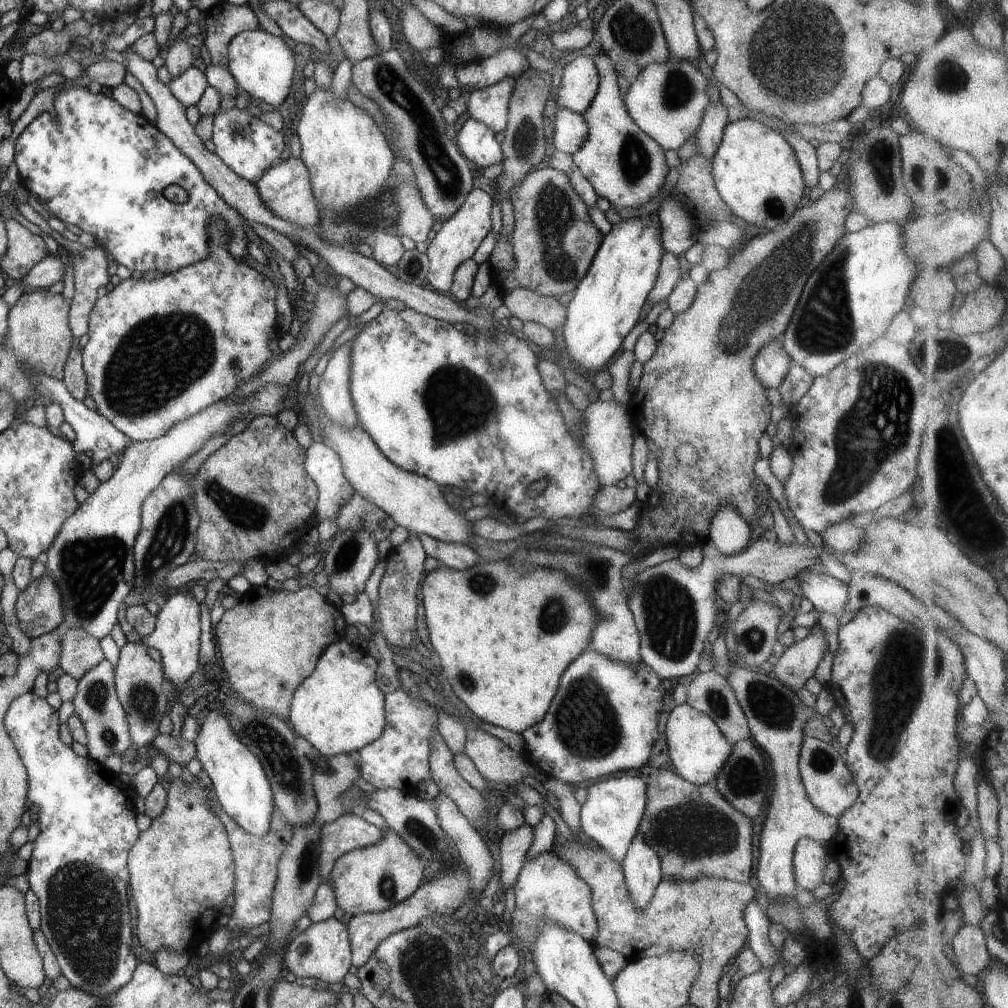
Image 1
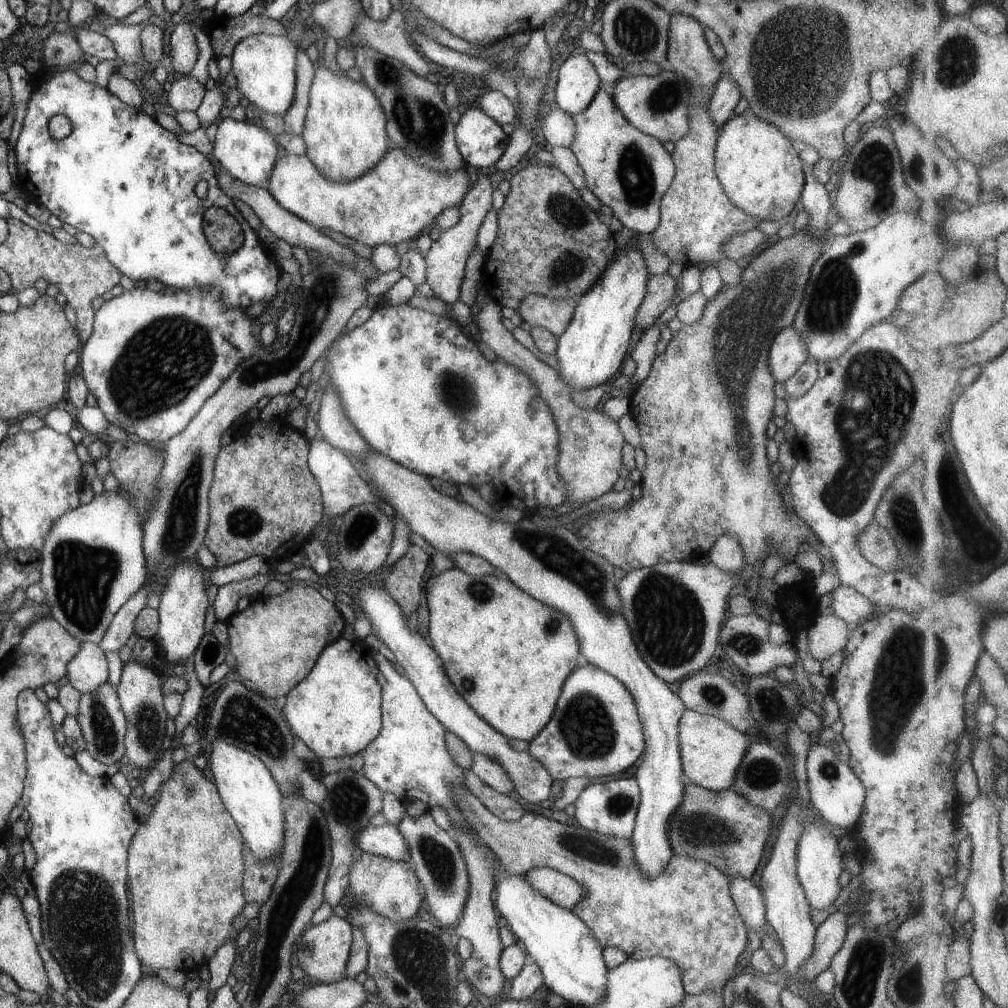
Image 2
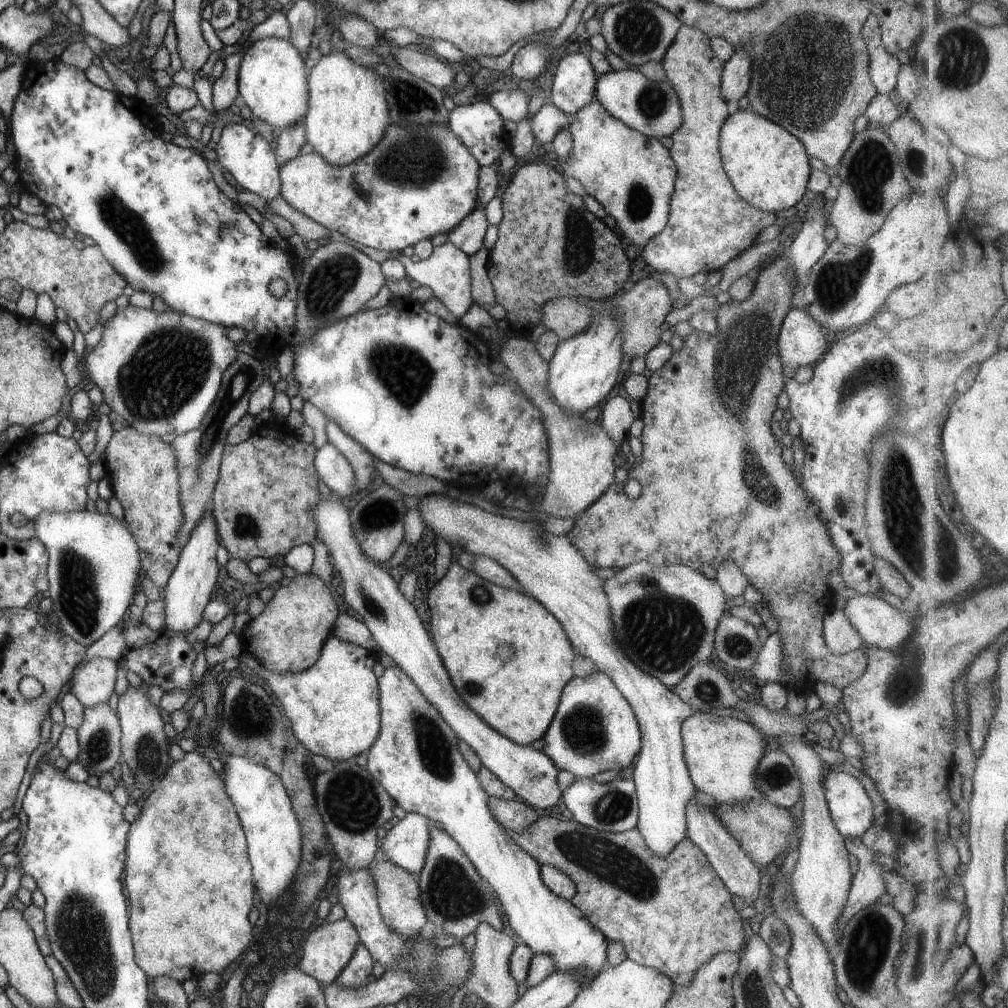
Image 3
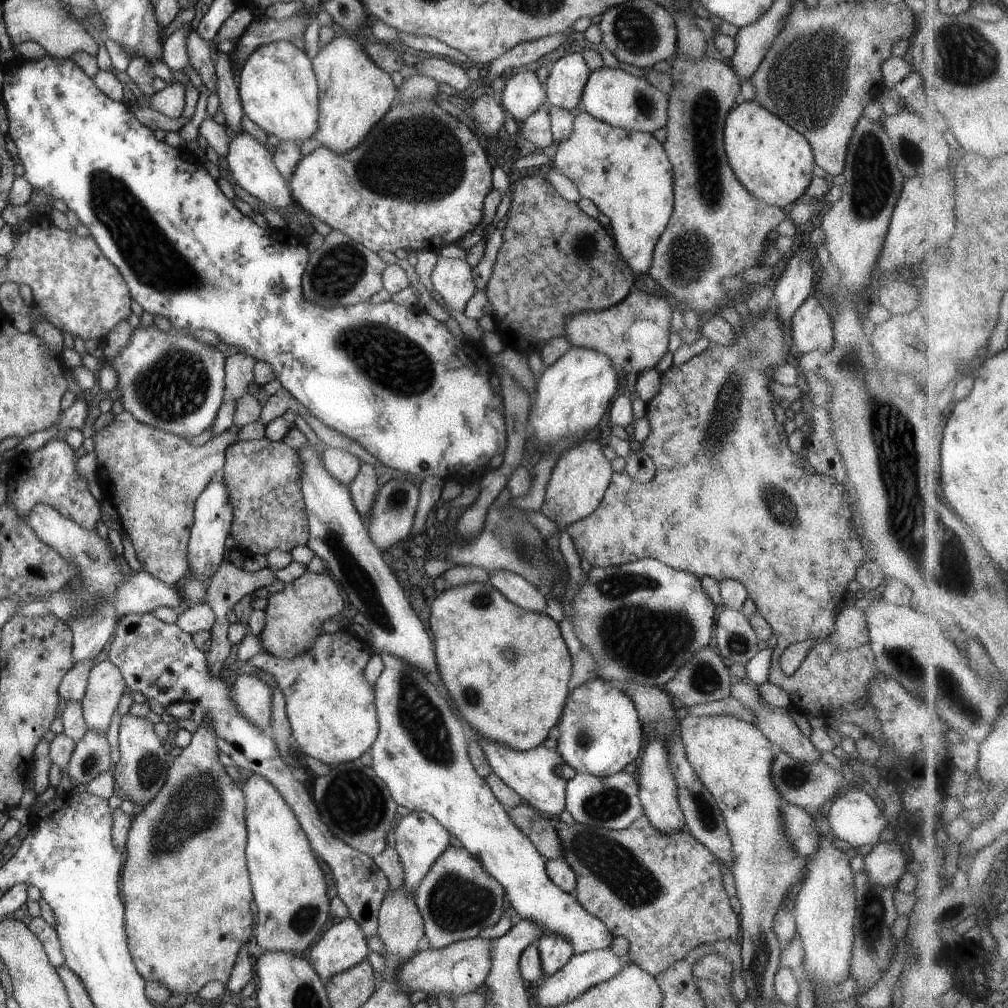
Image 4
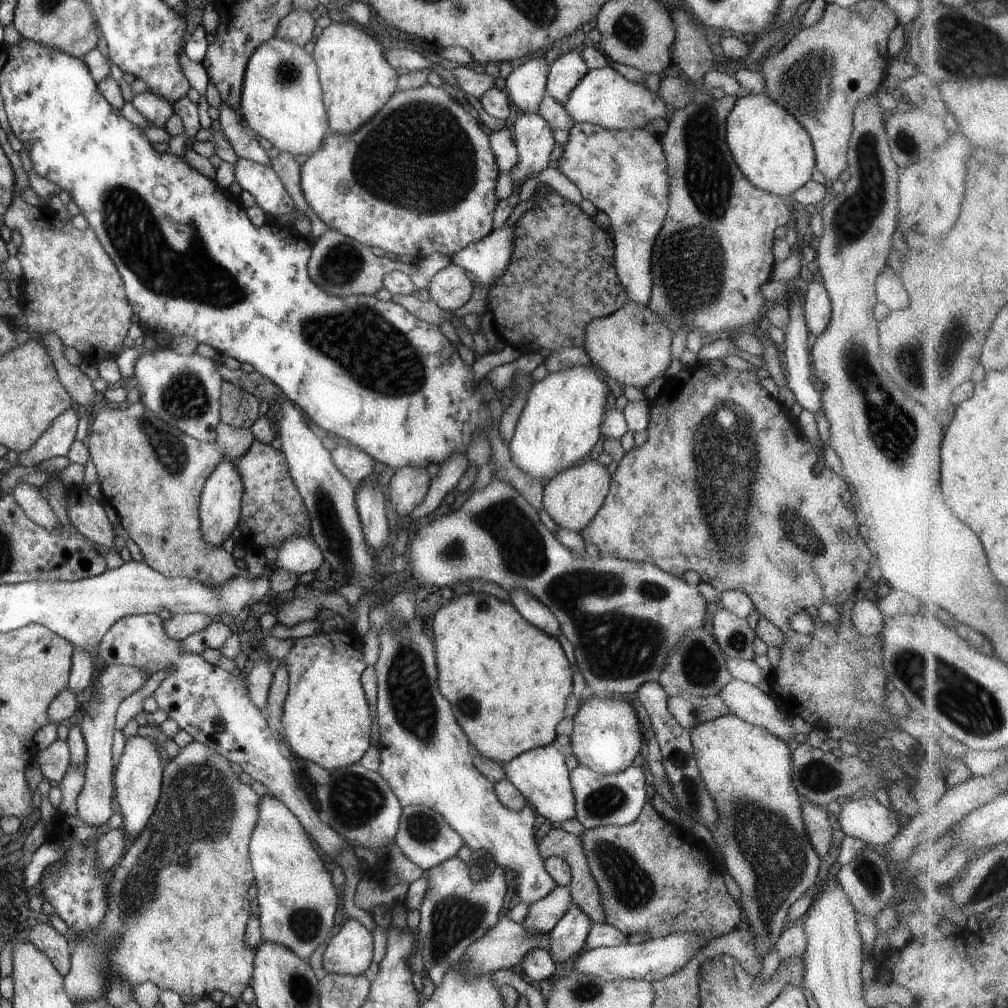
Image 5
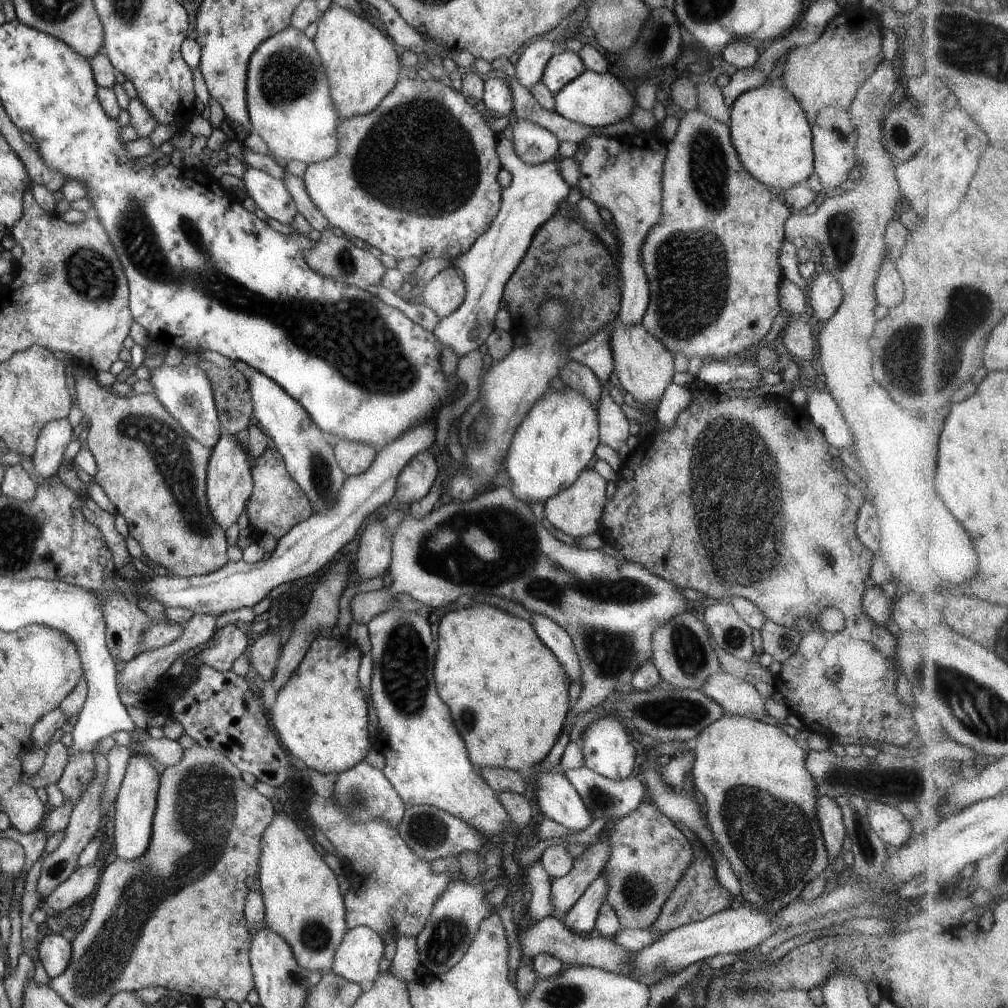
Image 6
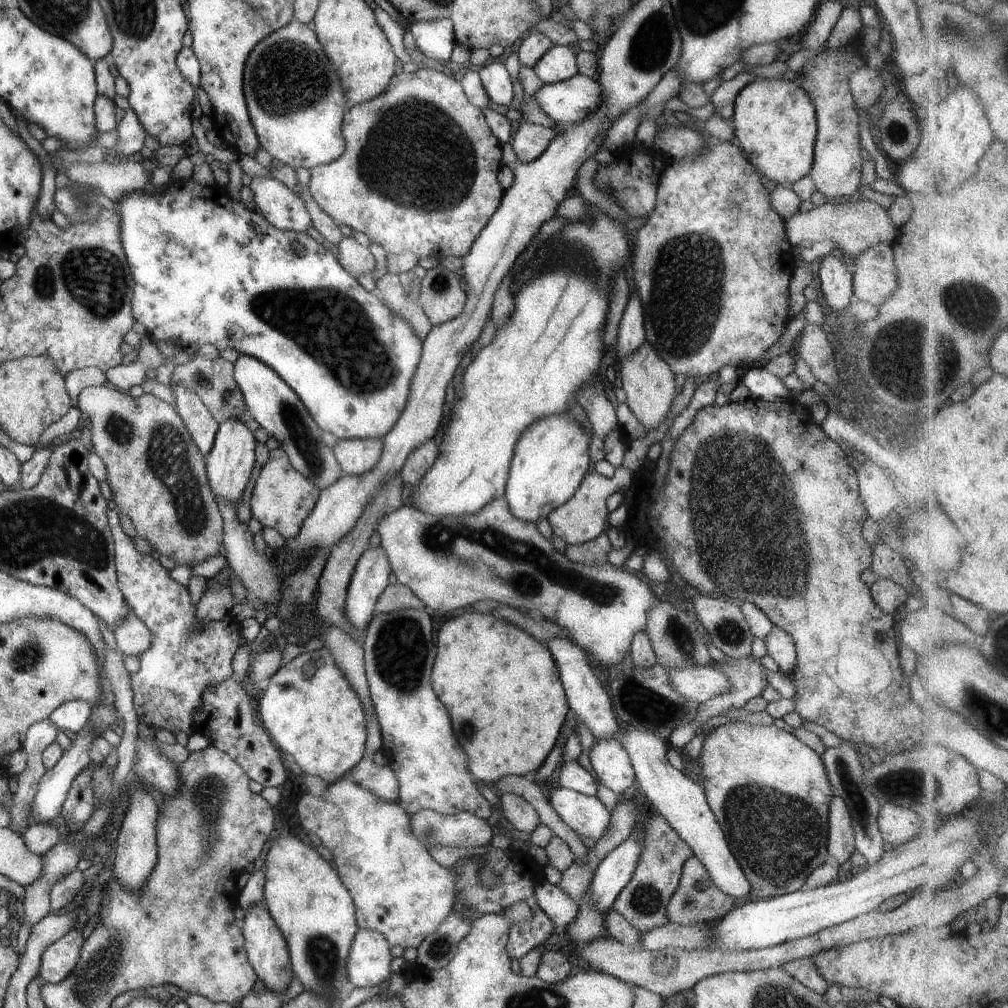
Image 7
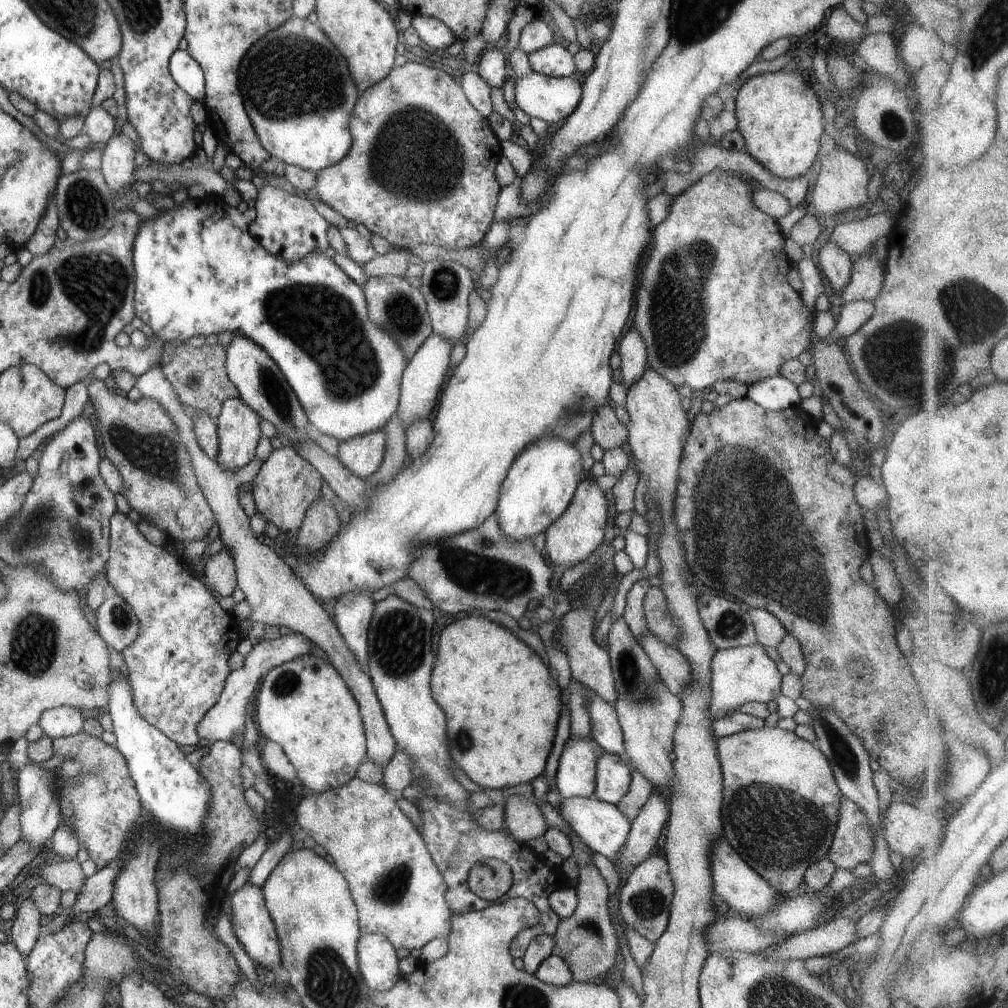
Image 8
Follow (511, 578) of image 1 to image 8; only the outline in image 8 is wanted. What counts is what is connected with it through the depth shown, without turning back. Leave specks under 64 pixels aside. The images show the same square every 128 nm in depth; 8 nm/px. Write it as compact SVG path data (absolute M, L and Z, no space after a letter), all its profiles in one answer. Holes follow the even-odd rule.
M465 616L451 622L449 626L445 626L439 635L439 646L435 654L435 664L433 664L430 674L430 693L433 700L441 706L441 710L445 712L445 724L447 724L447 734L445 738L448 741L449 758L452 764L457 765L471 782L475 782L481 788L500 788L507 792L512 786L521 785L522 783L531 783L534 778L537 778L544 769L545 759L549 754L557 720L561 709L559 686L554 677L554 672L550 670L547 664L543 664L542 658L517 639L509 630L499 623L492 622L481 616Z

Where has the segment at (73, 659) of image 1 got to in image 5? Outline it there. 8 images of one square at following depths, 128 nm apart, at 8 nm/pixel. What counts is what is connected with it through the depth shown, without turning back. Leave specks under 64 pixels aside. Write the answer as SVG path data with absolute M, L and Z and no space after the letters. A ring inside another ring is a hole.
M105 665L103 672L99 674L99 680L93 686L87 707L81 714L82 720L78 726L86 744L85 780L79 794L77 794L75 814L77 814L79 822L83 822L87 826L98 827L112 814L114 762L112 761L111 745L116 710L125 697L143 686L147 677L139 668Z

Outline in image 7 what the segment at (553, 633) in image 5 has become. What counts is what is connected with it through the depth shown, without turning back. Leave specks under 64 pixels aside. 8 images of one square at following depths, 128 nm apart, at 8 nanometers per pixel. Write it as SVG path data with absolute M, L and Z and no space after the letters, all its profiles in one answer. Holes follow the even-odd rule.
M565 636L549 638L545 644L557 665L565 698L568 701L568 709L573 710L575 716L592 732L595 741L609 740L609 738L619 735L622 726L618 718L615 718L609 696L595 677L593 666L588 661L584 650L574 642L569 642Z

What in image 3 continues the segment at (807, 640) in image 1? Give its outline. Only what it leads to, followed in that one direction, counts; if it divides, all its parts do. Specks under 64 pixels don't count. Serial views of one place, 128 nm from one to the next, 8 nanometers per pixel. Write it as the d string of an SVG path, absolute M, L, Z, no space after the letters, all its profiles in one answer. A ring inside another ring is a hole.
M832 609L823 618L822 634L827 649L839 657L863 647L857 630L841 610Z

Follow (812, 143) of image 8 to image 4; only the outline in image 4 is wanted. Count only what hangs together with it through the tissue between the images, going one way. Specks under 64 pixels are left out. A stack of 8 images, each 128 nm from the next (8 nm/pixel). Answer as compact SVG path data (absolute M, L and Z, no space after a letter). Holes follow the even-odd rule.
M744 101L730 108L723 124L723 144L727 164L743 188L767 206L783 208L795 202L804 192L813 172L813 153L799 132L773 116L757 102Z

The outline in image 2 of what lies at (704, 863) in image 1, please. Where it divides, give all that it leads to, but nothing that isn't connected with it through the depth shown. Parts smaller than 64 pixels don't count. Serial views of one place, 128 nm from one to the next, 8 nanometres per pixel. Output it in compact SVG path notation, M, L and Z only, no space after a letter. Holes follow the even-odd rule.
M684 784L683 803L668 823L668 839L674 854L714 865L725 875L751 879L771 829L771 810L760 809L729 788L712 792Z

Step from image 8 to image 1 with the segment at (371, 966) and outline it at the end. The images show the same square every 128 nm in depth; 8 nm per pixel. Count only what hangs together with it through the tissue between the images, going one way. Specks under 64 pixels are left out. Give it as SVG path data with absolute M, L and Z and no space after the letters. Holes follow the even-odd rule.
M333 917L311 923L303 931L290 936L282 964L295 977L311 977L330 984L343 981L350 966L350 945L346 926Z

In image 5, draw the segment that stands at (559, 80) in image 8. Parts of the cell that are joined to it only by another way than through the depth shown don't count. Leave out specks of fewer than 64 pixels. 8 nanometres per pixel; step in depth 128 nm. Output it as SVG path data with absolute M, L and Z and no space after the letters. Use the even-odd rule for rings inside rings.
M609 66L588 70L562 105L573 123L587 122L617 130L649 128L652 120L665 118L666 112L665 104L659 96L651 94L643 84L625 79Z

